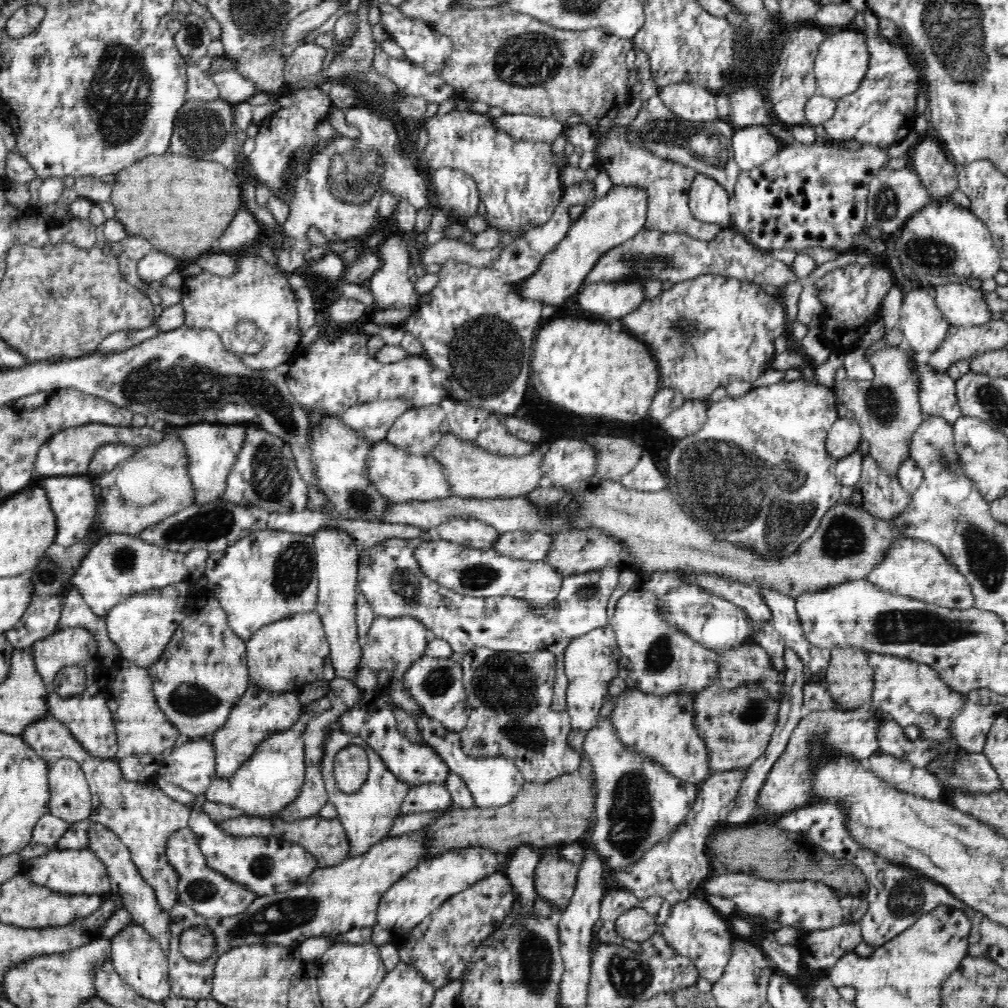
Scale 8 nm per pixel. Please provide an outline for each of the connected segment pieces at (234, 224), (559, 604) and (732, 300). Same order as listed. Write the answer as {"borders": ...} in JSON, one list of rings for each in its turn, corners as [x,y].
{"borders":[[[[245,205],[238,210],[238,214],[234,216],[234,220],[230,222],[230,226],[224,230],[224,234],[218,238],[218,246],[214,244],[215,252],[236,252],[244,246],[253,246],[258,236],[257,219],[250,213]]],[[[424,531],[414,538],[389,538],[359,551],[357,588],[366,597],[375,616],[416,617],[426,625],[426,642],[432,639],[445,640],[458,658],[480,647],[515,653],[550,651],[554,653],[557,664],[552,711],[567,711],[568,677],[564,672],[565,648],[573,638],[608,625],[608,600],[618,584],[622,570],[608,566],[564,577],[554,602],[554,611],[537,616],[527,600],[511,596],[466,596],[427,578],[419,568],[414,550],[422,545],[422,542],[432,540],[435,540],[434,532]]],[[[701,274],[696,278],[686,280],[684,282],[674,283],[672,288],[662,290],[659,295],[652,299],[645,300],[638,305],[636,310],[623,316],[621,322],[624,323],[626,332],[632,332],[636,339],[644,342],[648,346],[648,350],[654,354],[656,362],[658,362],[660,385],[668,388],[679,390],[685,400],[707,400],[718,388],[718,386],[726,386],[734,381],[746,381],[753,383],[757,378],[760,378],[765,370],[771,368],[771,364],[775,355],[775,340],[784,335],[786,330],[789,330],[785,314],[785,305],[779,296],[766,293],[759,284],[750,281],[741,281],[730,277],[721,277],[713,274]]]]}

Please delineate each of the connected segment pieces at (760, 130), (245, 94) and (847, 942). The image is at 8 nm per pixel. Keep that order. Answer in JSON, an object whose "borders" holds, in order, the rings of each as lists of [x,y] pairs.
{"borders":[[[[764,125],[735,128],[731,145],[734,160],[741,171],[760,166],[783,147]]],[[[224,69],[210,75],[214,85],[220,91],[219,98],[232,104],[243,103],[260,91],[254,87],[254,83],[244,79],[234,69]]],[[[853,921],[834,929],[799,932],[801,932],[800,942],[796,944],[796,947],[800,951],[801,965],[804,968],[817,972],[822,971],[826,973],[828,970],[834,968],[842,955],[850,954],[850,952],[857,950],[863,942],[862,925]]]]}

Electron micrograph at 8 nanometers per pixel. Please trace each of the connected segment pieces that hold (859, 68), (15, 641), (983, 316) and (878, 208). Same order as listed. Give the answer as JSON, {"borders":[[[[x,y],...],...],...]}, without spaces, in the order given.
{"borders":[[[[842,30],[824,37],[813,66],[818,86],[817,94],[834,100],[854,94],[864,80],[869,58],[870,53],[864,32]]],[[[68,587],[59,594],[32,596],[31,603],[22,618],[14,628],[5,632],[6,638],[15,649],[25,649],[55,632],[61,615],[64,592],[67,590]]],[[[968,283],[940,284],[934,287],[933,293],[937,307],[951,325],[975,327],[991,320],[982,291]]],[[[882,167],[872,178],[866,198],[866,221],[868,227],[876,225],[882,233],[896,232],[918,210],[932,204],[925,184],[912,168],[888,169]]]]}

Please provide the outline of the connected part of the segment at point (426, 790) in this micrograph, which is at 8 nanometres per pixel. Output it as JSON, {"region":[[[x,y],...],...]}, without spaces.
{"region":[[[438,783],[416,785],[410,788],[401,806],[401,814],[428,813],[453,806],[452,795],[446,786]]]}

